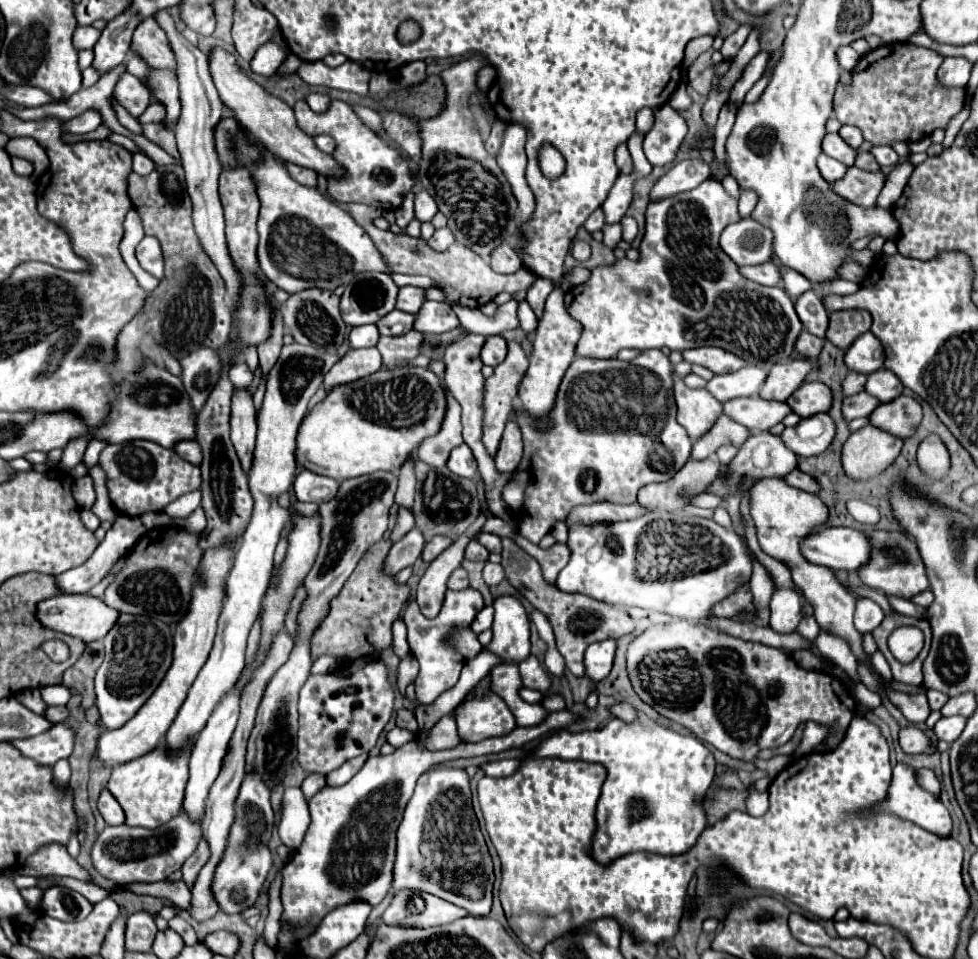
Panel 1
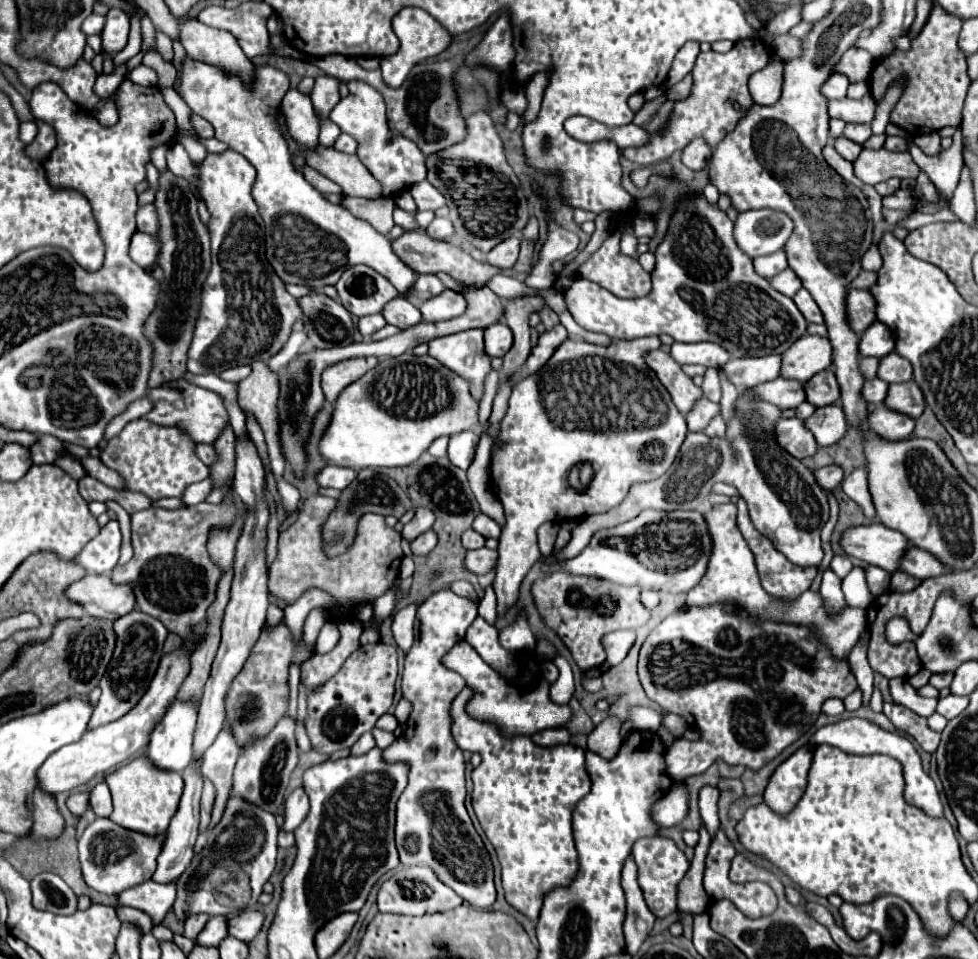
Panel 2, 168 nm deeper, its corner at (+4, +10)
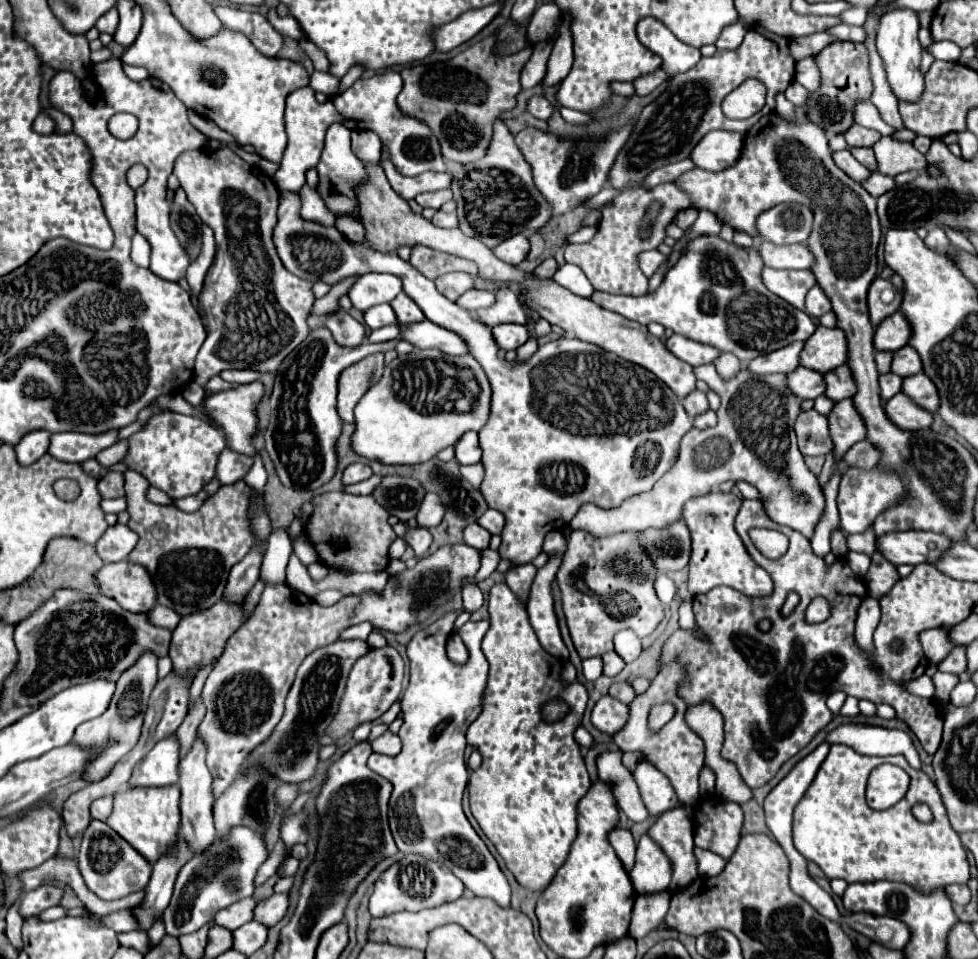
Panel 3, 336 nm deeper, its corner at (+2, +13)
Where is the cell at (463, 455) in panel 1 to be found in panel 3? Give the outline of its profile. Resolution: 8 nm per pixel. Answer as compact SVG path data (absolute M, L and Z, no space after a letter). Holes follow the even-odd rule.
M465 432L455 446L455 458L459 464L477 464L481 460L481 446L477 432Z

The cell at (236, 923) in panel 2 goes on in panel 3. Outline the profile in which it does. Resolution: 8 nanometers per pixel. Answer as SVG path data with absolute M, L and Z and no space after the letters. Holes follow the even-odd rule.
M289 892L273 894L271 898L259 902L259 906L255 908L255 920L267 926L275 926L287 914L287 908L289 908Z

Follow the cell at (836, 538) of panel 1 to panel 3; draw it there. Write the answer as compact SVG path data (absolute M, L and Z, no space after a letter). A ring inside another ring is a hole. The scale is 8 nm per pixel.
M927 530L889 532L877 540L877 548L889 562L899 564L935 564L951 546L951 538Z

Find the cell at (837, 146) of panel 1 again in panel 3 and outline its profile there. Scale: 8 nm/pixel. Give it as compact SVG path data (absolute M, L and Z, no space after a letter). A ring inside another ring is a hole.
M851 148L851 152L853 152L853 156L855 156L865 168L869 168L871 172L877 170L877 160L875 160L873 148Z

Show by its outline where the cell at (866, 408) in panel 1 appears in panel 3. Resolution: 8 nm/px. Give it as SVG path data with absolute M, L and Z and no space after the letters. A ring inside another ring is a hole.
M893 372L881 374L881 376L879 376L881 398L883 398L883 400L893 398L897 392L901 392L901 384L903 384L903 378L901 378L901 376L897 376L897 374L893 374Z

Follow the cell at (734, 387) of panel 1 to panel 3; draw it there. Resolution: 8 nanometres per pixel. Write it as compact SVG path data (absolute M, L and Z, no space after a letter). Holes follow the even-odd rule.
M805 342L789 344L781 350L775 350L767 356L759 356L747 364L747 370L763 376L763 374L789 374L799 366L799 352L803 350Z

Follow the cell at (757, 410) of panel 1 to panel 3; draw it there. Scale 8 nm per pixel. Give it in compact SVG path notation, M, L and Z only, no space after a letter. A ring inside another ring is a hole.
M799 366L795 372L787 374L787 384L791 388L791 392L801 398L801 400L815 400L817 396L821 396L825 392L825 380L821 372L815 372L811 368L803 368Z

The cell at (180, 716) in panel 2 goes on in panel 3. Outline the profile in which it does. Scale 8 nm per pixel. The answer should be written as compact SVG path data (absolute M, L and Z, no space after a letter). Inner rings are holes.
M169 736L159 744L155 744L155 748L147 756L143 756L143 760L135 766L127 786L129 788L173 786L179 780L177 764L179 764L179 744L175 736Z

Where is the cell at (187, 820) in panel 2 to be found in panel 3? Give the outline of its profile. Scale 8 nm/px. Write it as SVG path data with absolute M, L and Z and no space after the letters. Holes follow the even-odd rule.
M179 840L175 844L175 850L169 852L169 856L163 856L153 864L153 874L145 888L145 898L137 908L133 908L133 916L137 920L139 930L147 932L163 916L163 910L167 908L171 894L173 894L175 878L177 878L181 866L191 856L193 854L187 848L185 840Z

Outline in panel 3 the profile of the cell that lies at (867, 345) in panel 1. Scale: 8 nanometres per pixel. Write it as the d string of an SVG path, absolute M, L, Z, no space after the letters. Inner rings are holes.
M895 312L893 316L885 318L877 330L875 330L875 348L877 350L899 350L907 346L911 338L911 324L903 318L901 312Z

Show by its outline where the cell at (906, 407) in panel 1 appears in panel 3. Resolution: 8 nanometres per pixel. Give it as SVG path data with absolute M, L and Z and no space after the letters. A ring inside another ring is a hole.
M925 372L907 376L903 380L903 392L925 410L931 410L931 412L939 410L939 392Z

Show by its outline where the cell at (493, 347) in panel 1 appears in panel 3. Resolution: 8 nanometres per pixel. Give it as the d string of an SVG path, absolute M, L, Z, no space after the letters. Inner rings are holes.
M499 324L493 328L493 336L503 350L517 350L529 340L527 326L521 324Z

